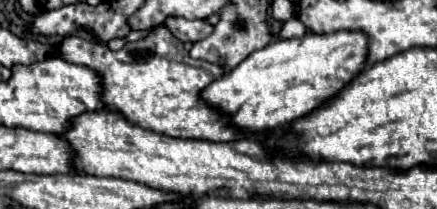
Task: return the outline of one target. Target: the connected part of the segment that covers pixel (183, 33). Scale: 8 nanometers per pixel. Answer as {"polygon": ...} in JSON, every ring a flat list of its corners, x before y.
{"polygon":[[166,18,164,22,170,32,182,40,184,44,194,44,202,38,206,38,212,32,212,26,206,24,204,20,186,20,186,18]]}

